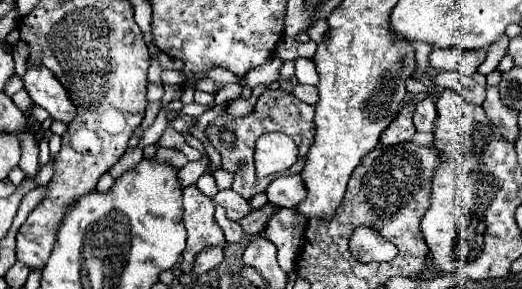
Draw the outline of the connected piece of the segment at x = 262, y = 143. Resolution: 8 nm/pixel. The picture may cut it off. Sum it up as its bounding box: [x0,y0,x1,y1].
[256,133,298,177]

